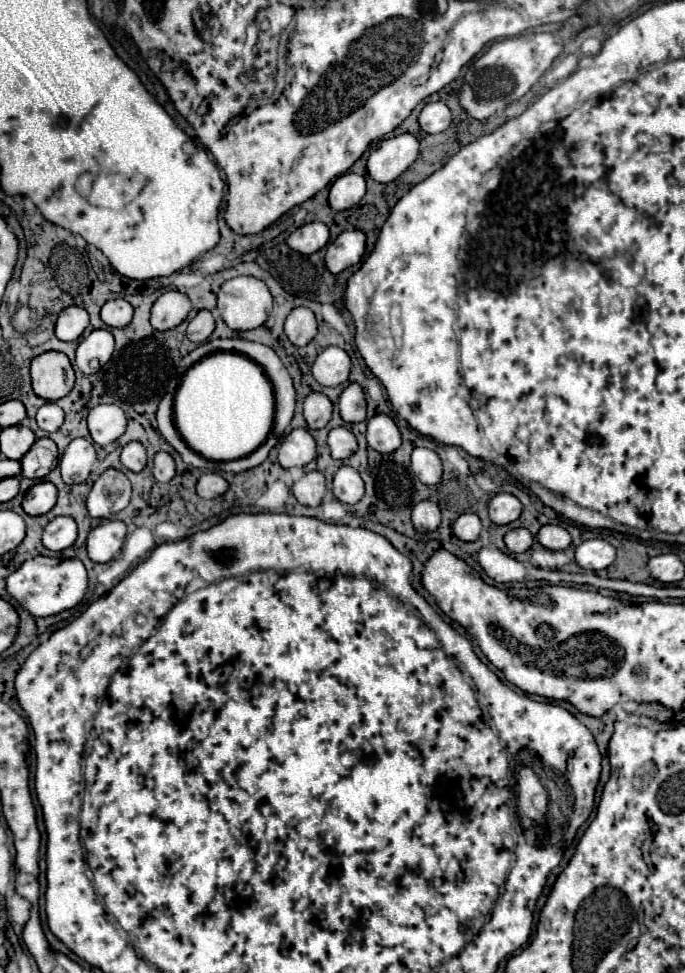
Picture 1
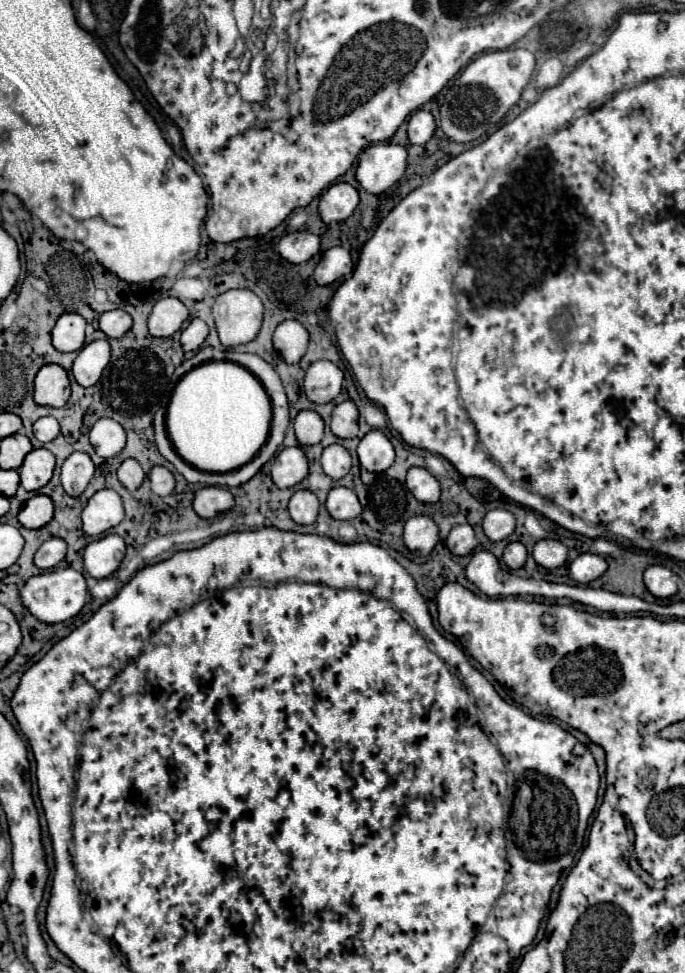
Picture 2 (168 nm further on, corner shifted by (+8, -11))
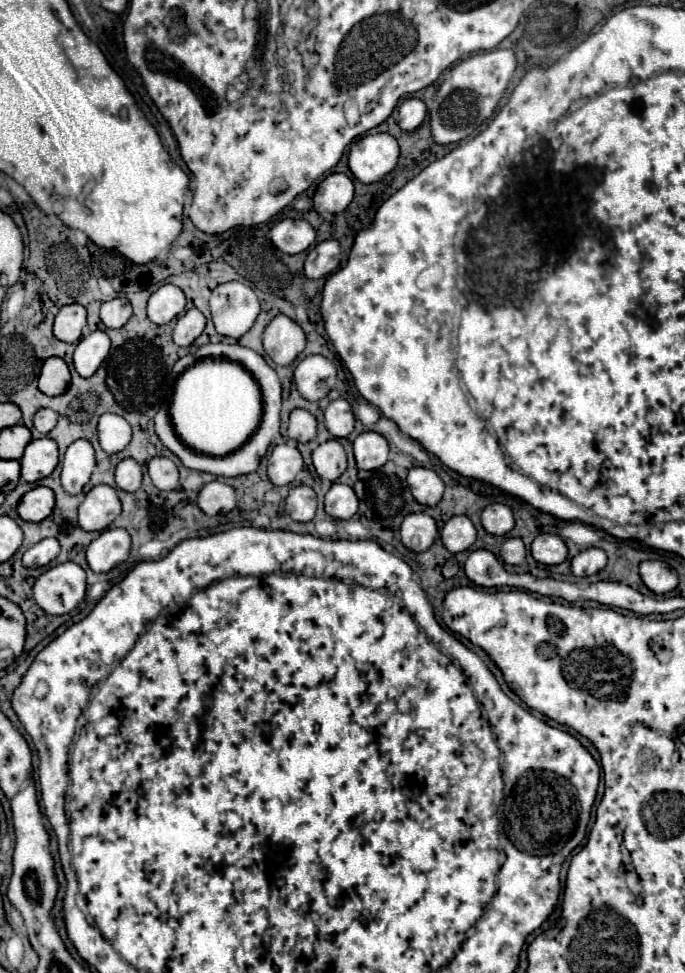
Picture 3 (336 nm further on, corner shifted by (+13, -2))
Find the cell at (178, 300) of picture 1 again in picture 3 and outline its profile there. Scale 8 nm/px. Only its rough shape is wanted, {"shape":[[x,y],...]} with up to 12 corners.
{"shape":[[164,284],[148,300],[148,318],[168,324],[184,312],[178,286]]}

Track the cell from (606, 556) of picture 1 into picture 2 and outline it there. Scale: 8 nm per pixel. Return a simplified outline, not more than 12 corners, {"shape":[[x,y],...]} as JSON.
{"shape":[[581,553],[569,565],[569,575],[581,585],[607,571],[607,561]]}

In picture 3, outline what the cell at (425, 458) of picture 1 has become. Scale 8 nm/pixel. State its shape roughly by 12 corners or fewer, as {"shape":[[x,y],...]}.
{"shape":[[410,468],[408,486],[418,504],[436,506],[444,482],[434,470]]}

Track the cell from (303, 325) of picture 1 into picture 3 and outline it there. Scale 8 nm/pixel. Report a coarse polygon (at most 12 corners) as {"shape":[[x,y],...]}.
{"shape":[[284,314],[264,330],[264,350],[278,366],[292,364],[304,330]]}

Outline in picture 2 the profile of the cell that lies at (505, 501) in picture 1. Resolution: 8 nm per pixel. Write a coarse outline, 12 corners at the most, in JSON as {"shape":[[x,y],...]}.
{"shape":[[493,509],[483,519],[491,541],[503,541],[515,529],[507,509]]}

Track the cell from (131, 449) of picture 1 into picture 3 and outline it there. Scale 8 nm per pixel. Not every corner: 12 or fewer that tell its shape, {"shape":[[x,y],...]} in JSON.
{"shape":[[136,460],[116,466],[116,484],[126,492],[142,486],[142,468]]}

